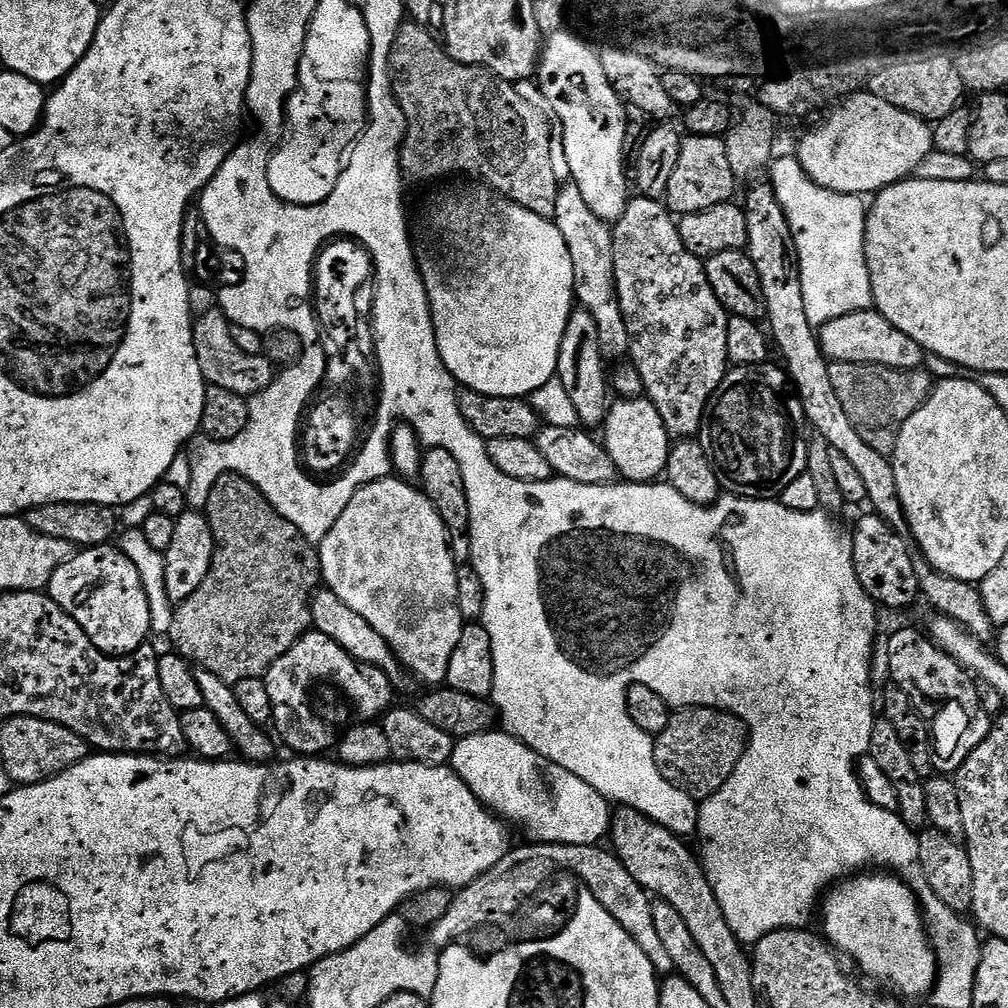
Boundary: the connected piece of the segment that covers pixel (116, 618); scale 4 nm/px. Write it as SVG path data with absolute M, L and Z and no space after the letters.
M116 546L86 548L75 554L77 556L69 555L64 564L58 566L58 570L54 570L46 589L47 595L51 596L66 615L72 616L74 622L78 622L80 629L104 655L113 658L130 656L145 647L144 639L152 632L150 602L134 562Z

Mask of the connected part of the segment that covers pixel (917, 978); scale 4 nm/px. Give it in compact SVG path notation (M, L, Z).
M887 871L849 875L823 897L823 935L829 945L845 944L848 947L853 962L860 967L861 977L869 976L893 988L888 989L893 993L901 992L896 993L901 997L927 997L937 980L938 969L928 937L926 916L920 913L921 901L905 881L904 885L898 877L887 876L884 872Z

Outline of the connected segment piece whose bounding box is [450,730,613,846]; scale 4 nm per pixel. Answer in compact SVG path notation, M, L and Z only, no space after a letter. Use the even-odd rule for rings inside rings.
M506 731L479 732L456 740L452 746L450 767L458 774L458 778L468 784L468 789L485 808L499 814L505 821L513 820L514 823L521 824L531 843L596 846L601 843L599 840L603 837L605 839L611 831L611 803L596 788L592 788L576 774L571 774L570 770L542 758L542 754L538 754L520 740L515 740Z

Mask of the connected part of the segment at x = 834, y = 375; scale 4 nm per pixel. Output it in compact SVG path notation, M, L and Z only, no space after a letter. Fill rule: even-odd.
M829 363L830 380L846 410L846 418L855 428L892 428L904 424L928 400L933 390L934 379L925 370L887 368L881 364ZM868 427L868 428L867 428Z

